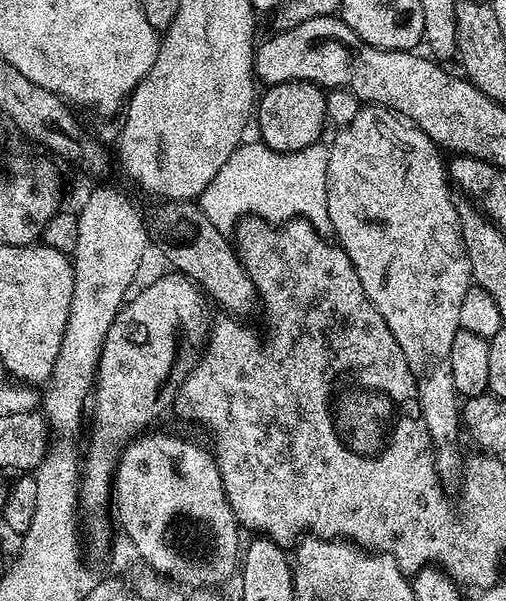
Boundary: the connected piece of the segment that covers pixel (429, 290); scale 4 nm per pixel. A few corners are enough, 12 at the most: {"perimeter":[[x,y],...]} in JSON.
{"perimeter":[[395,112],[328,145],[327,214],[460,485],[473,284],[447,164]]}

